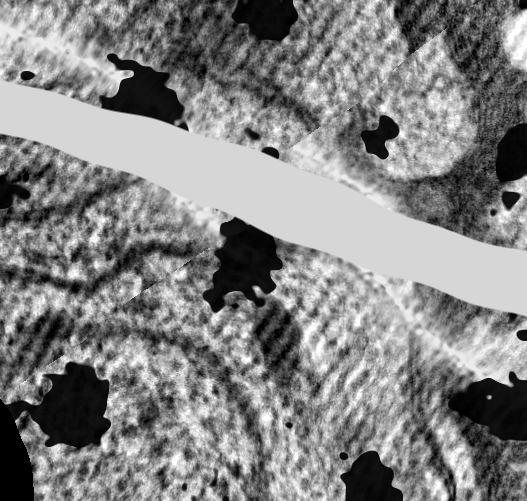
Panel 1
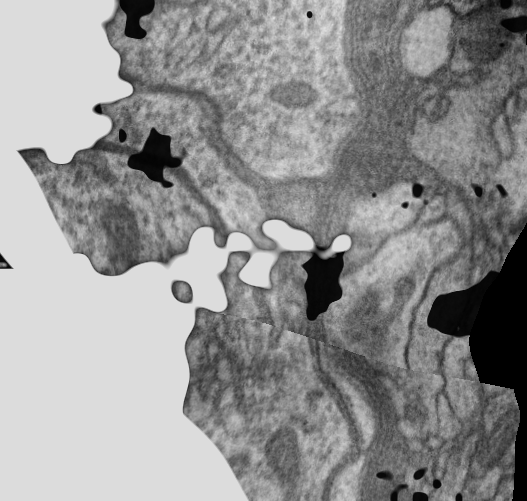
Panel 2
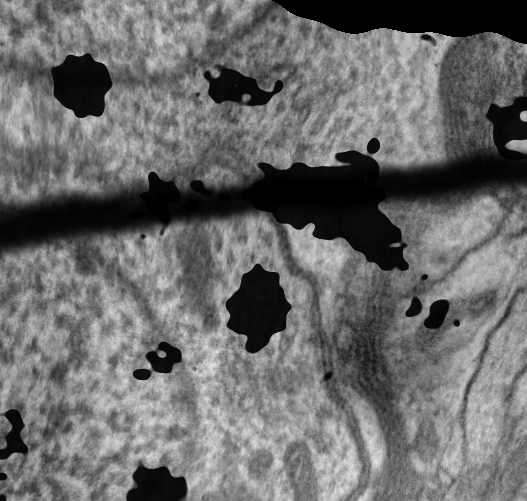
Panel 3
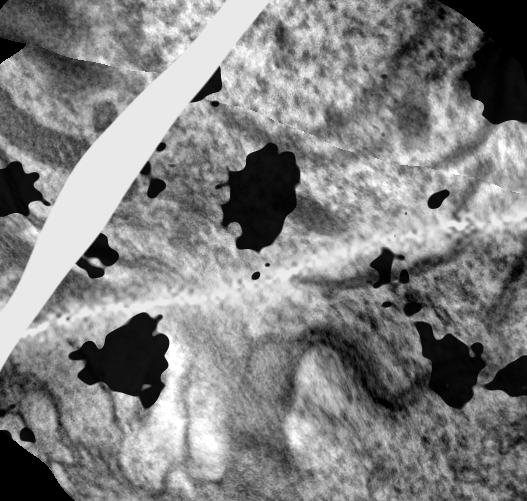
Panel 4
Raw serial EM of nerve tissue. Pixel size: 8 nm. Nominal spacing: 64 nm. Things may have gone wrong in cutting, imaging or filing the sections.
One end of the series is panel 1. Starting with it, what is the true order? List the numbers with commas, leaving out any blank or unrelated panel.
1, 4, 3, 2

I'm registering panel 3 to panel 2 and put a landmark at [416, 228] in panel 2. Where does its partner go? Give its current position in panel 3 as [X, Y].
[497, 243]

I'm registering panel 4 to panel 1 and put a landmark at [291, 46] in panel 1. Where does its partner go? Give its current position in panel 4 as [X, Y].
[446, 453]

